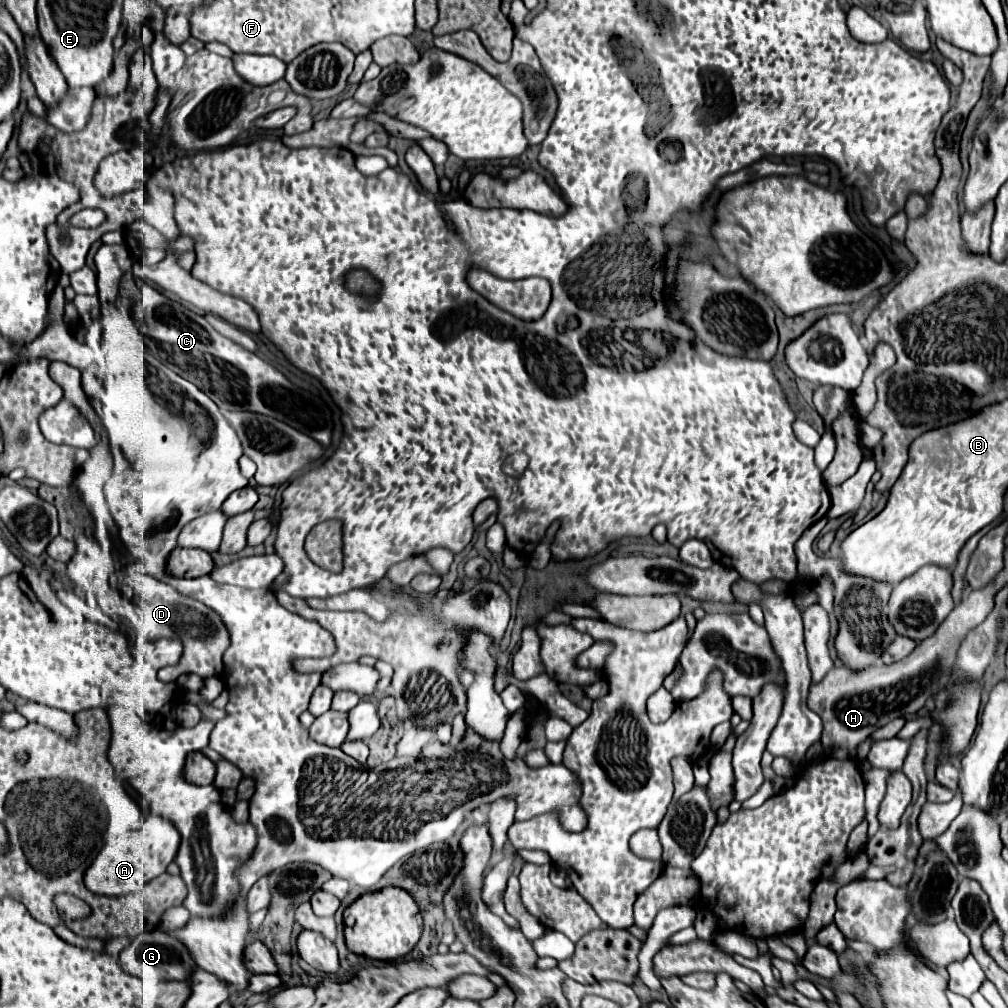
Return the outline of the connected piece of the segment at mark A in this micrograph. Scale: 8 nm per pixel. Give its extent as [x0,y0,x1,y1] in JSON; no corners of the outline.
[84,815,180,897]

